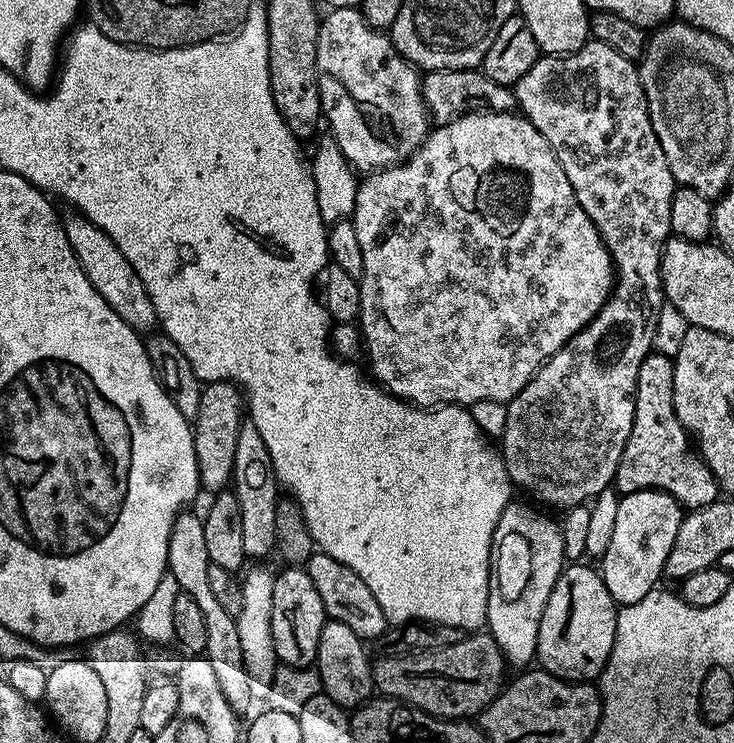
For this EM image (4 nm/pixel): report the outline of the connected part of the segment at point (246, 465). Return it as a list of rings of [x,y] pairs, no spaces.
[[[251,418],[245,419],[238,430],[238,443],[234,445],[234,470],[230,481],[236,501],[242,510],[242,546],[246,546],[246,557],[272,556],[275,549],[275,510],[278,503],[276,471],[258,434],[258,426]]]

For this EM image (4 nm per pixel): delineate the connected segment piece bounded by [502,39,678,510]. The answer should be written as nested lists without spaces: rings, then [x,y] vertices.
[[[589,39],[588,43],[582,45],[576,52],[570,52],[562,56],[541,55],[540,59],[534,62],[534,66],[530,66],[530,70],[526,70],[526,74],[522,74],[522,78],[514,86],[514,91],[519,111],[538,130],[538,134],[542,134],[542,138],[546,138],[546,142],[552,147],[558,162],[562,166],[562,170],[566,170],[566,178],[570,178],[570,186],[574,190],[582,210],[586,210],[586,214],[590,218],[590,222],[594,222],[606,250],[612,255],[614,269],[612,294],[602,306],[599,314],[582,331],[574,334],[574,338],[570,338],[570,342],[566,342],[566,346],[562,346],[562,350],[554,353],[532,375],[526,387],[513,400],[507,401],[506,404],[508,413],[504,416],[504,448],[502,447],[502,455],[513,485],[517,489],[525,488],[534,499],[541,500],[545,504],[545,506],[543,505],[545,509],[561,508],[561,510],[567,510],[591,501],[617,479],[620,459],[623,457],[623,450],[627,445],[627,440],[631,438],[631,430],[634,426],[636,379],[640,373],[642,362],[653,351],[655,327],[658,324],[660,308],[666,303],[662,278],[660,277],[660,258],[664,255],[664,245],[668,243],[672,236],[670,202],[678,185],[676,179],[670,174],[666,154],[662,154],[662,142],[658,142],[658,134],[654,134],[654,126],[650,122],[646,94],[642,90],[642,82],[640,81],[639,67],[622,54],[618,54],[618,50],[606,46],[606,42]]]

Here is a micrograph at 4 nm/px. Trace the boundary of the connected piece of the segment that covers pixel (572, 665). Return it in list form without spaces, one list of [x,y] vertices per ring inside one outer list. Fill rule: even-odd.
[[[572,562],[561,571],[560,577],[550,590],[550,598],[546,602],[546,610],[542,614],[542,622],[538,630],[536,656],[539,667],[543,671],[559,676],[562,680],[573,682],[592,682],[603,673],[608,665],[608,659],[616,637],[616,614],[618,605],[612,599],[610,590],[606,590],[603,575],[592,568],[587,568],[584,562]]]

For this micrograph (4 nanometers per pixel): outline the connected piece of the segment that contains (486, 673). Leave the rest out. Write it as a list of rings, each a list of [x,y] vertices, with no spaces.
[[[487,631],[465,635],[462,642],[419,654],[400,654],[377,659],[374,684],[385,697],[395,698],[441,718],[472,718],[505,687],[506,661],[498,642]]]

